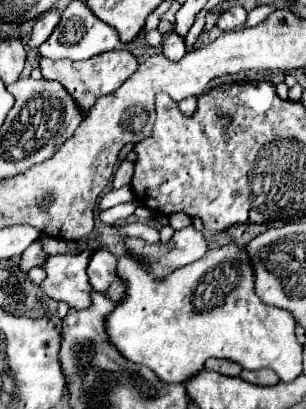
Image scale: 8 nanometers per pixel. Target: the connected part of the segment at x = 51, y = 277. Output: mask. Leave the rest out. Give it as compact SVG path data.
M82 251L78 255L52 255L46 259L46 279L42 289L54 301L66 301L70 307L82 309L90 305L90 283L86 275L86 263L90 259L90 251Z

